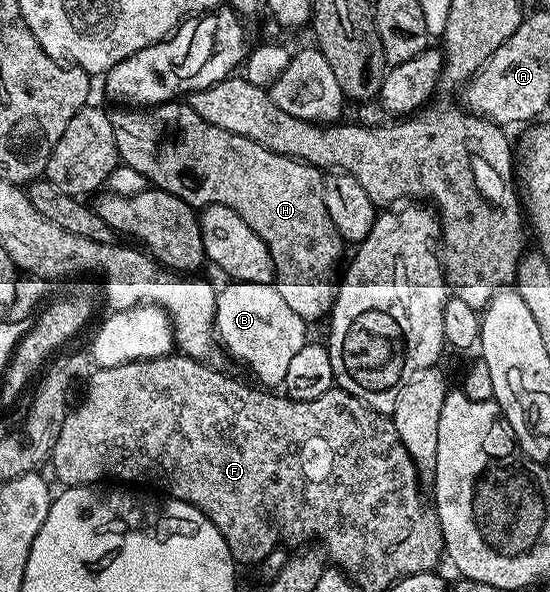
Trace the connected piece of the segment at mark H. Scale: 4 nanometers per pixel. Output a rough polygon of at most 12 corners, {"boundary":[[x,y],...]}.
{"boundary":[[177,99],[109,113],[118,158],[263,239],[307,323],[343,240],[322,170]]}

